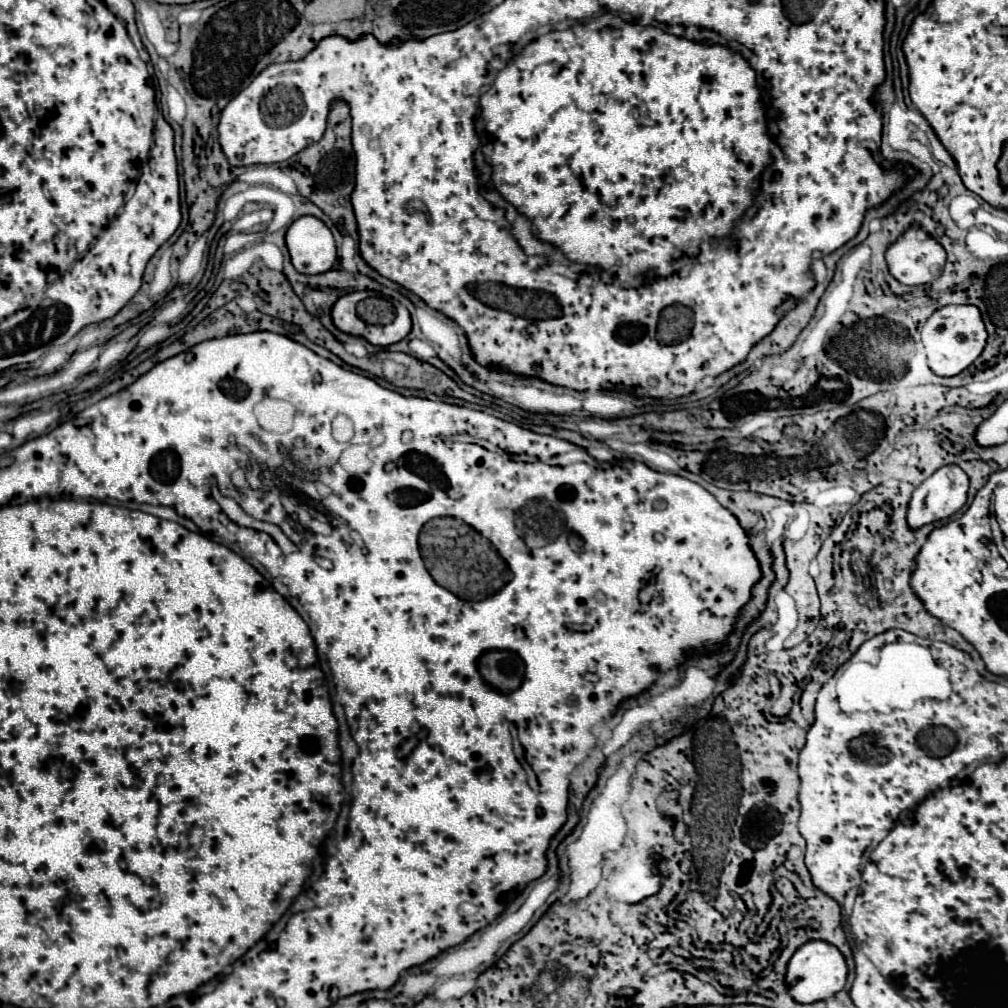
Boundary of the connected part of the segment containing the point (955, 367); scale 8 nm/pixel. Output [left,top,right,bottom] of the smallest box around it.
[921,304,987,376]

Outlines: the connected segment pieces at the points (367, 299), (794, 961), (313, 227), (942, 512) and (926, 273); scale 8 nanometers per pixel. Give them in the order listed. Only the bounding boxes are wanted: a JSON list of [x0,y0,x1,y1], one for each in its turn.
[[333,292,411,348],[785,940,847,1004],[285,216,337,274],[907,466,969,530],[887,228,945,284]]

